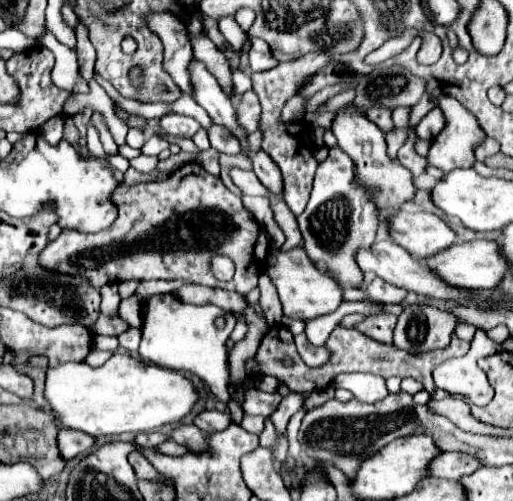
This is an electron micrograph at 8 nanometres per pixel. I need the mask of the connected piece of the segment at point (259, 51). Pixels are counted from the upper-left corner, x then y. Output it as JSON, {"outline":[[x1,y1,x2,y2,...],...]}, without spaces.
{"outline":[[251,38,253,46,251,46,251,52,249,52,249,62,251,62,251,70,253,72,265,72,265,70,271,70,277,60,273,58,273,54,267,50,267,42,265,40,259,40,259,38]]}

